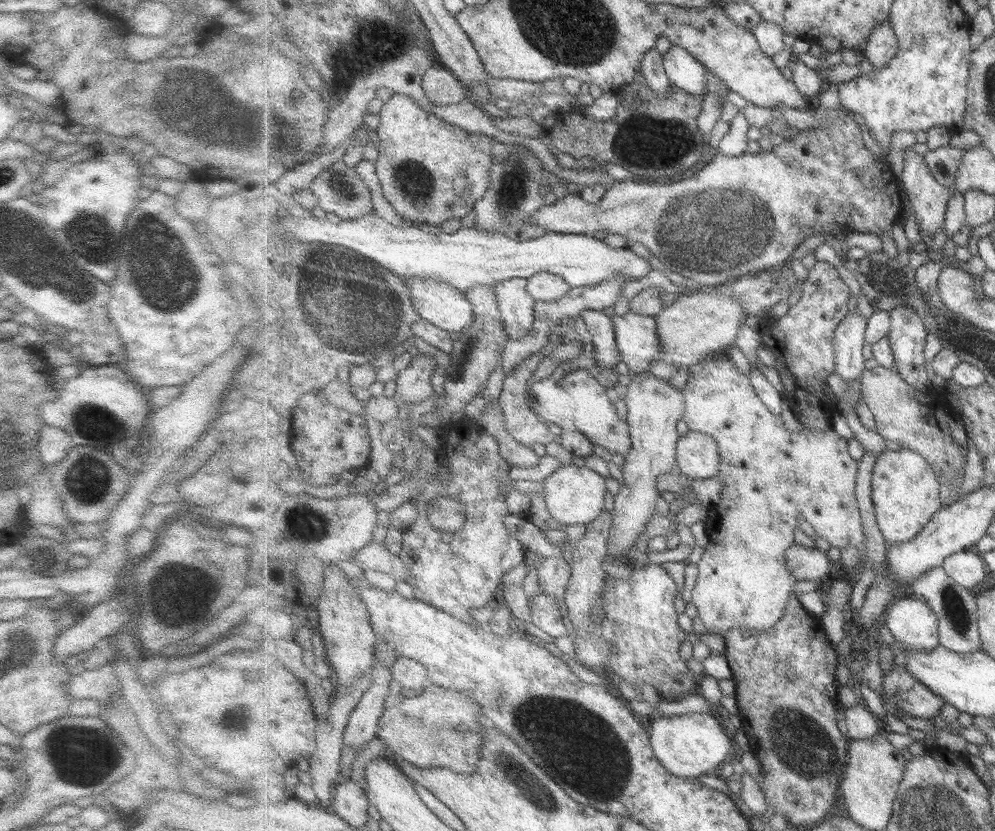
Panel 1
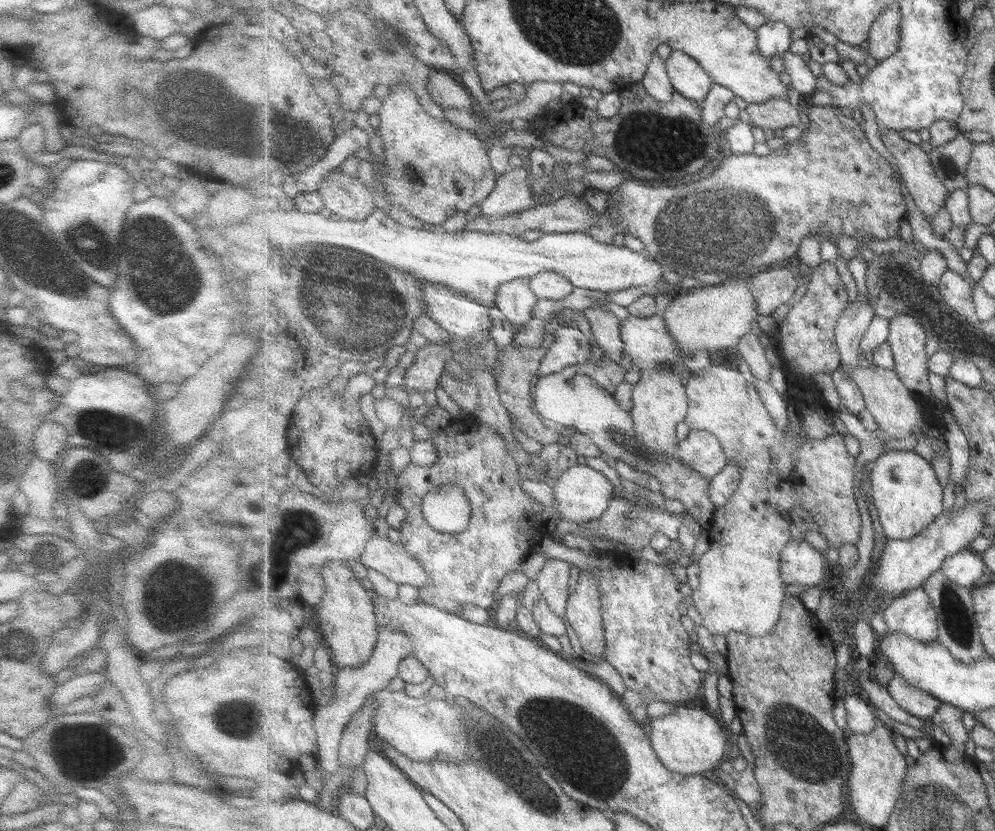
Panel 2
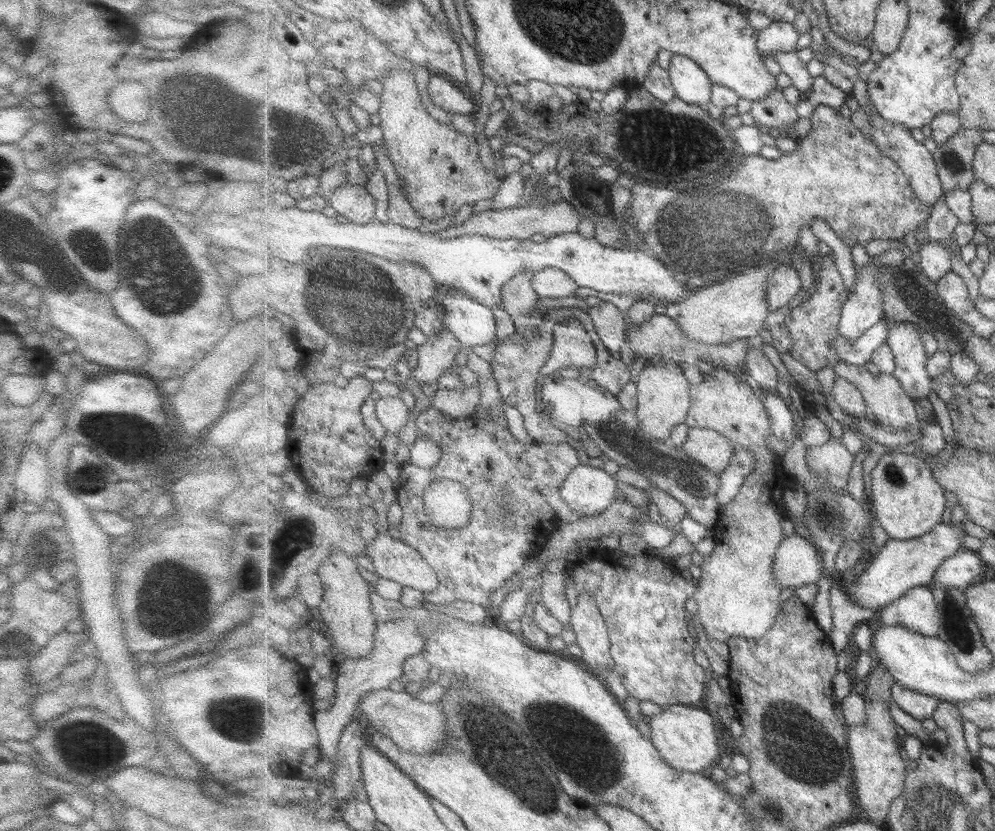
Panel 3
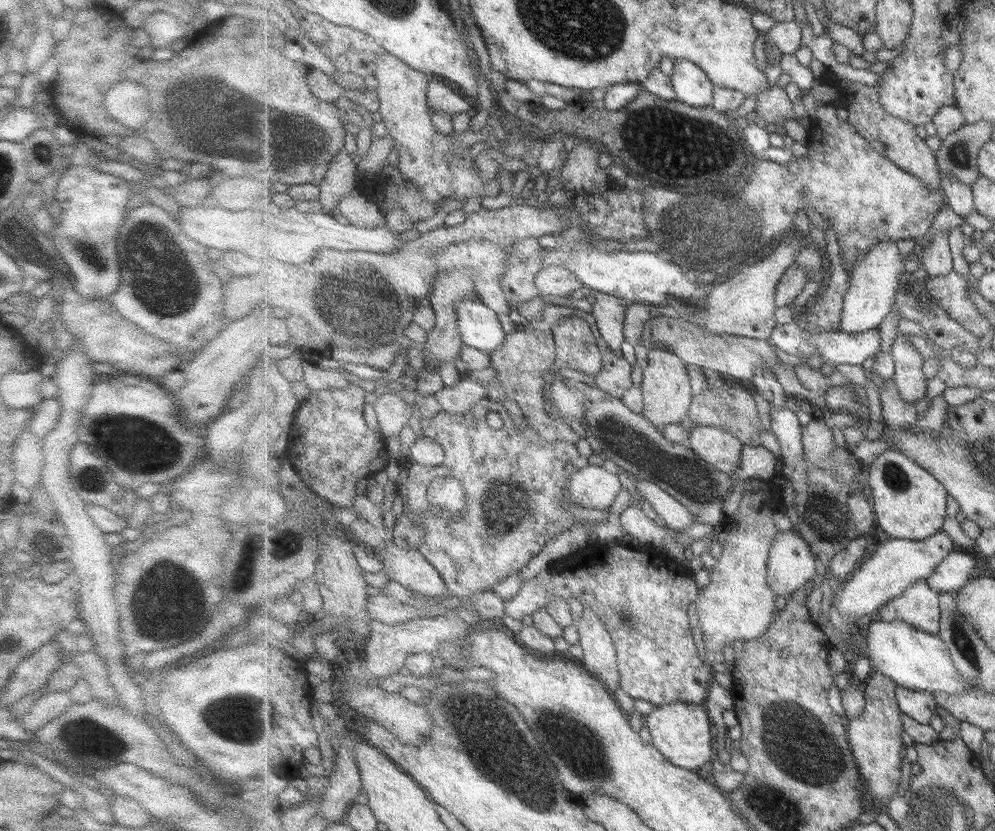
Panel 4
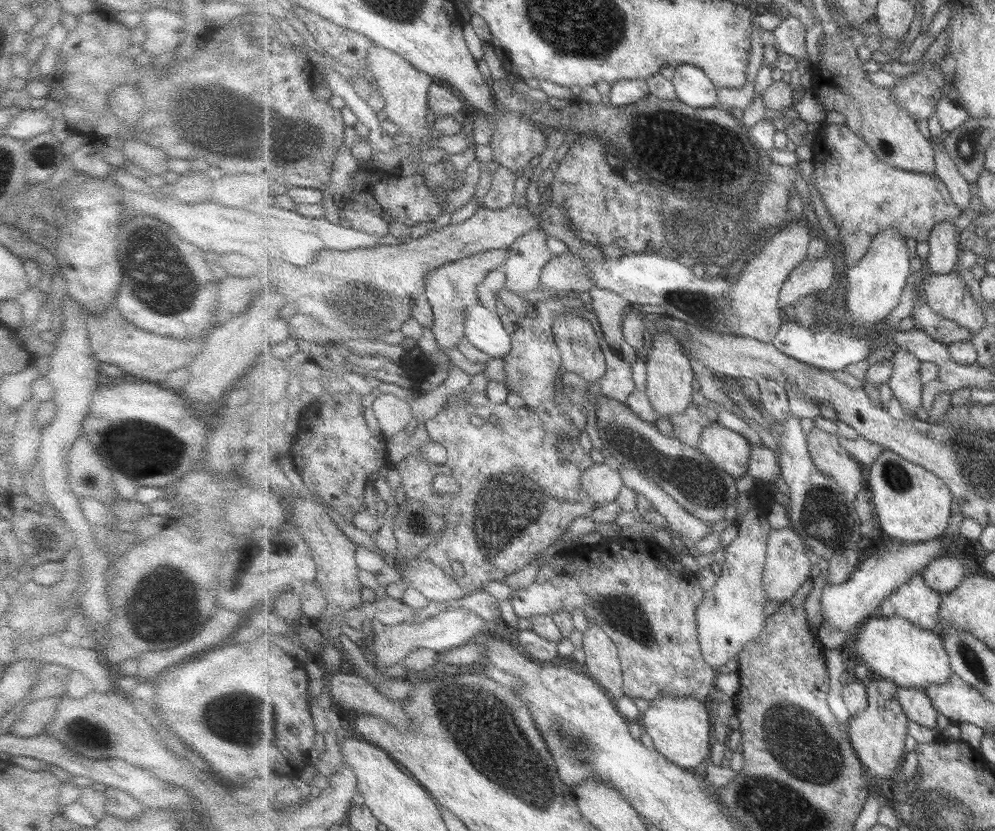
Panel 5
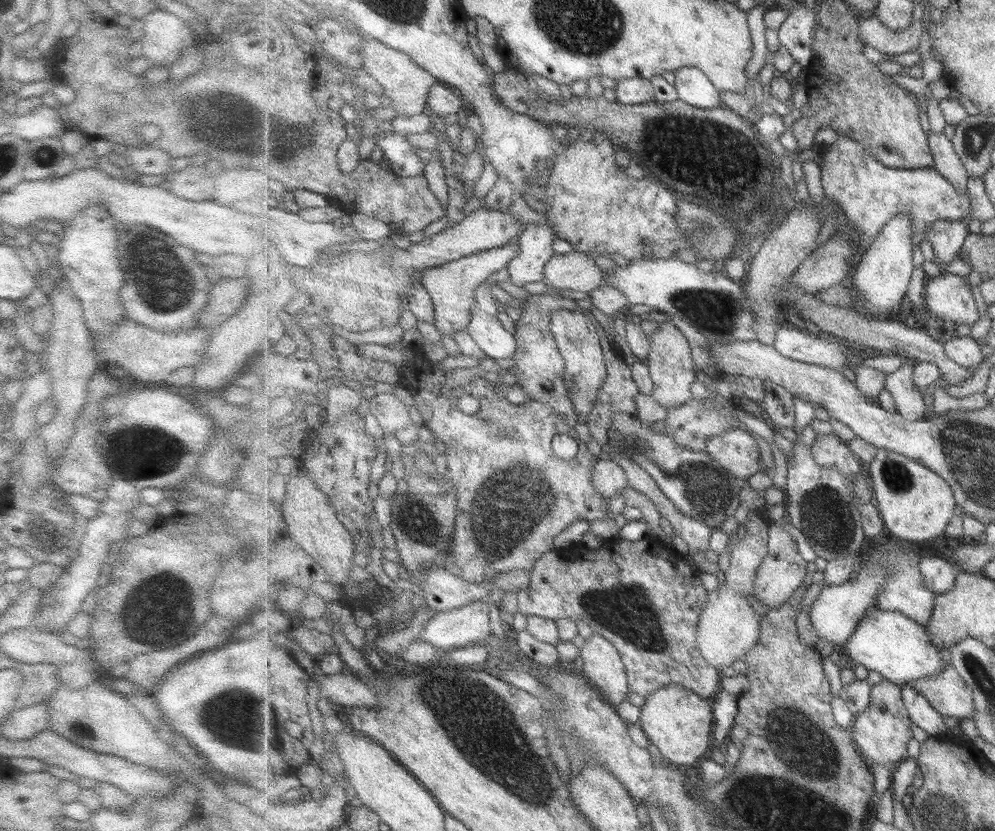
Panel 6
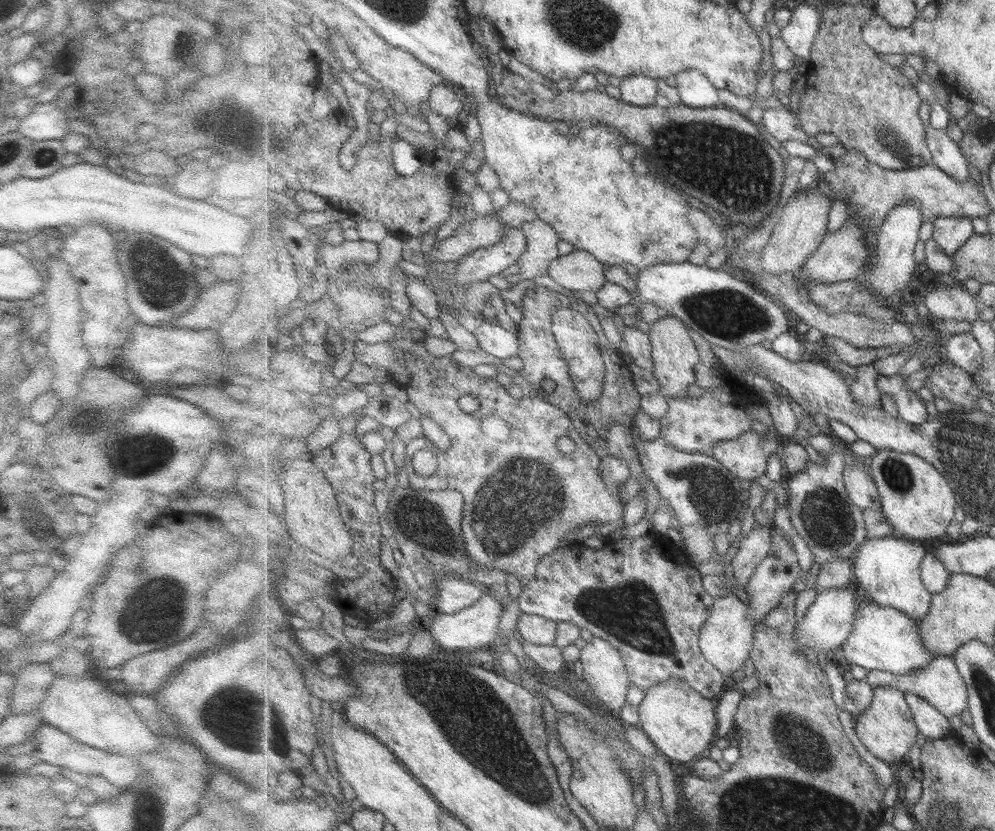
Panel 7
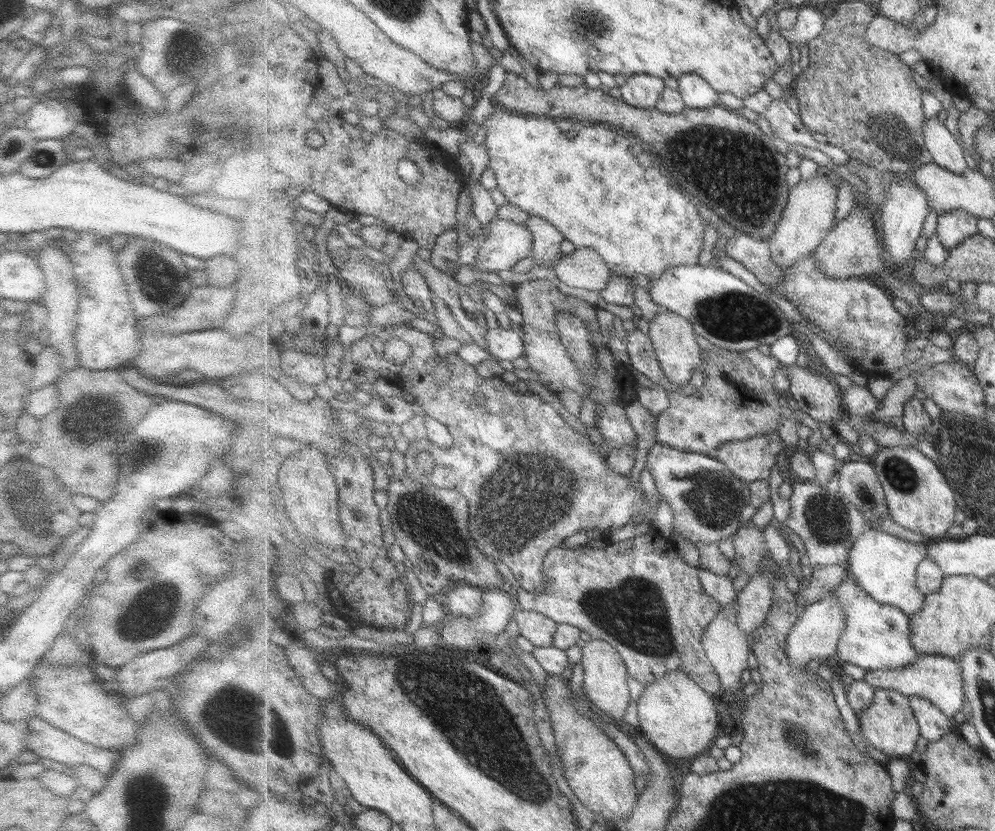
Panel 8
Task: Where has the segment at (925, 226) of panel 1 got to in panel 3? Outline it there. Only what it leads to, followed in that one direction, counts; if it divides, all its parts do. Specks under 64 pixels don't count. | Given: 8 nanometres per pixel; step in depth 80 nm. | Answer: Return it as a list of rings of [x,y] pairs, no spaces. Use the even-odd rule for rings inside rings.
[[[870,96],[868,100],[868,110],[857,109],[850,119],[855,123],[855,126],[859,127],[859,130],[862,130],[862,133],[867,138],[870,138],[882,150],[884,155],[898,163],[899,168],[906,174],[913,187],[915,198],[919,198],[925,206],[935,206],[946,192],[942,188],[942,179],[940,178],[934,153],[931,154],[923,143],[917,142],[913,138],[909,127],[886,121],[878,113]]]

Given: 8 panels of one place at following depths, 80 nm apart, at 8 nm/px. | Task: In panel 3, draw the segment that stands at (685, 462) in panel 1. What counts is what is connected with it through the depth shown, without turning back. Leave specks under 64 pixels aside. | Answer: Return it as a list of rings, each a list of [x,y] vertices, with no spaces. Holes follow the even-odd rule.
[[[690,427],[689,436],[681,448],[693,460],[717,475],[729,468],[737,449],[720,432],[699,427]]]

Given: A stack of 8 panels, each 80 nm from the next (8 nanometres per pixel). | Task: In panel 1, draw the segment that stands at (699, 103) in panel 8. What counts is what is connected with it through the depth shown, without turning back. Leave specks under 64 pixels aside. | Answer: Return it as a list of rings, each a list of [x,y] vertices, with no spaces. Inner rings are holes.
[[[671,44],[664,55],[664,67],[669,80],[681,90],[703,98],[707,93],[707,69],[690,51]]]

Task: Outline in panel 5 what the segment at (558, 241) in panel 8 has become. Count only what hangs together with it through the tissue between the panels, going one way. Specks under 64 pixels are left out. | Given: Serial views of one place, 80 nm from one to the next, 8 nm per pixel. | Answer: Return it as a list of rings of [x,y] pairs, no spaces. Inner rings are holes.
[[[533,230],[519,238],[509,250],[511,253],[503,266],[507,278],[504,288],[517,296],[538,290],[541,272],[555,257],[547,248],[547,234]]]

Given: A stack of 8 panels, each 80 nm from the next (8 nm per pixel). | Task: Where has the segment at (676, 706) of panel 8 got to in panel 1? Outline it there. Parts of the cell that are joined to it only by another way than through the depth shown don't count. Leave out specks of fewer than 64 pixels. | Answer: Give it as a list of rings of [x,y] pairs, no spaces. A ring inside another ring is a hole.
[[[683,714],[683,716],[657,717],[650,730],[650,742],[654,756],[670,770],[671,774],[681,778],[695,778],[707,772],[717,770],[725,763],[727,754],[733,748],[733,736],[727,736],[717,716],[709,714]]]

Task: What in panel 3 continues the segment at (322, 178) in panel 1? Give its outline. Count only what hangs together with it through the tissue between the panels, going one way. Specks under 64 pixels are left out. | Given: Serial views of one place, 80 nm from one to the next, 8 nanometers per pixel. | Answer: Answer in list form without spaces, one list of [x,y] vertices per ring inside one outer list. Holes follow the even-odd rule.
[[[346,182],[333,193],[328,209],[351,223],[369,223],[375,219],[376,201],[366,187]]]

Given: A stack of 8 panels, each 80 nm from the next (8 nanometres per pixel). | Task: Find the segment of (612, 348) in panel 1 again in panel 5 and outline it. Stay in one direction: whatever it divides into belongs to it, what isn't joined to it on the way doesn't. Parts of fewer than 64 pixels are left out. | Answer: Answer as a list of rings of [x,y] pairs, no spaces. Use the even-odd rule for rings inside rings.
[[[601,287],[590,290],[594,314],[598,318],[604,338],[613,350],[619,352],[624,342],[623,324],[627,311],[632,308],[629,300],[620,294]]]

